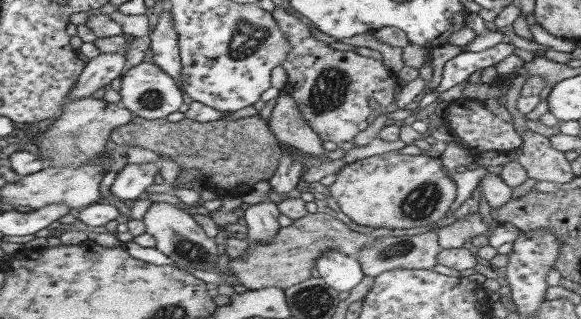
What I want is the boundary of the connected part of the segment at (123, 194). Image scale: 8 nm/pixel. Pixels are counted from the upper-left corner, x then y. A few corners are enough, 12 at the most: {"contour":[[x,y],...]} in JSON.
{"contour":[[160,163],[127,164],[110,190],[137,200],[153,185]]}

